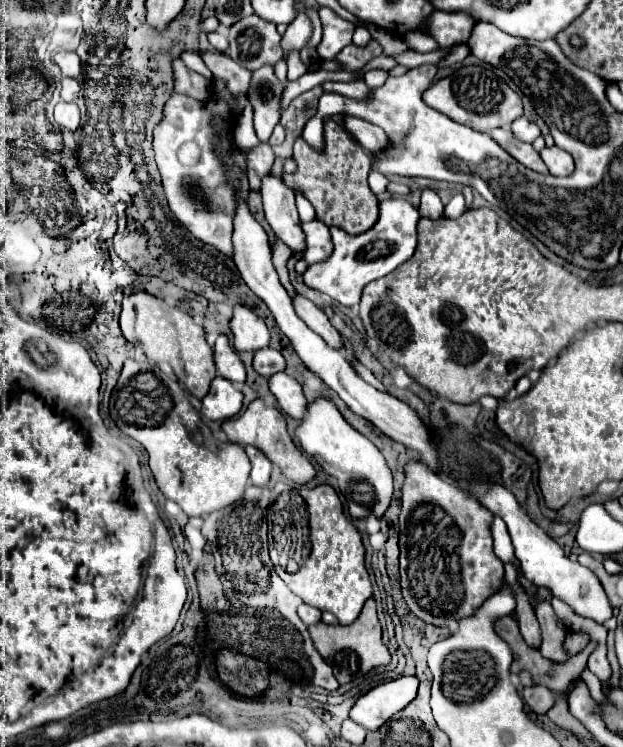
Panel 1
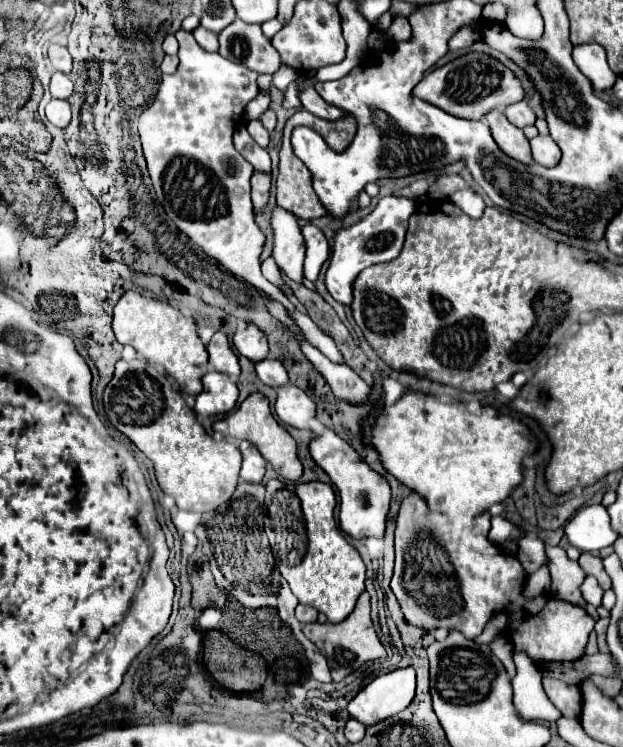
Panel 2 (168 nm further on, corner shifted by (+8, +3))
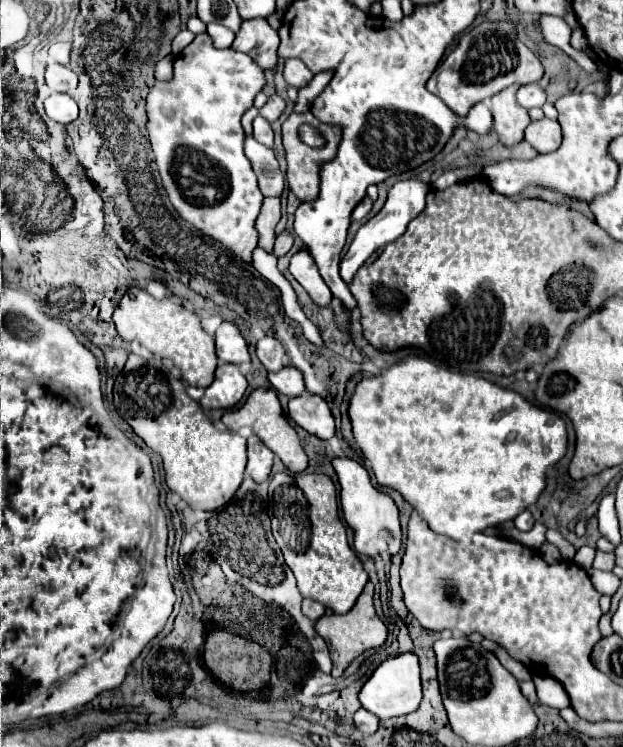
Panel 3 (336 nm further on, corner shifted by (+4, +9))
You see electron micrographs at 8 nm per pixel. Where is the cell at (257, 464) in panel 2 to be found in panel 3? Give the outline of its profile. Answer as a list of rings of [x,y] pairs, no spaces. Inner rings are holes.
[[[249,435],[247,439],[247,459],[247,475],[251,475],[257,483],[267,481],[273,465],[273,453],[257,435]]]

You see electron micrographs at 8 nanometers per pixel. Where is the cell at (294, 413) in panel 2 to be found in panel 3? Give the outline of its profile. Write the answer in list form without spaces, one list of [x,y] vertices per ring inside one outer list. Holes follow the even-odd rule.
[[[303,393],[289,399],[289,417],[319,439],[331,439],[335,435],[335,421],[329,411],[329,405],[323,397]]]

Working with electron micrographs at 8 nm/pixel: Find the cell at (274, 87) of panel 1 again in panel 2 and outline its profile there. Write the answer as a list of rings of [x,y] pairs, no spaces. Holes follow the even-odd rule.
[[[249,121],[249,123],[247,123],[247,131],[249,131],[249,135],[251,135],[261,147],[267,147],[267,143],[269,143],[269,133],[267,133],[267,129],[261,125],[261,121]]]

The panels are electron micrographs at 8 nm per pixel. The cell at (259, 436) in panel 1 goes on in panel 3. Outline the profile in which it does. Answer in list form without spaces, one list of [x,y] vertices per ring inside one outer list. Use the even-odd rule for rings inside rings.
[[[271,387],[269,389],[255,389],[247,399],[245,403],[239,407],[239,409],[233,409],[233,411],[227,411],[221,421],[225,423],[225,427],[229,431],[239,431],[243,427],[249,427],[281,461],[283,465],[291,471],[291,473],[301,473],[307,469],[307,455],[299,443],[299,435],[297,431],[289,425],[283,409],[281,409],[281,403],[277,399],[277,391],[273,391]]]

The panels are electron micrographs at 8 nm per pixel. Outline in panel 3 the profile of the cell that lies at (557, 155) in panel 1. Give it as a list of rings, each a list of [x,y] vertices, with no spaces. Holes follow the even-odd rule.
[[[543,117],[541,121],[531,121],[525,129],[525,139],[537,153],[553,153],[561,145],[561,127],[557,121]]]

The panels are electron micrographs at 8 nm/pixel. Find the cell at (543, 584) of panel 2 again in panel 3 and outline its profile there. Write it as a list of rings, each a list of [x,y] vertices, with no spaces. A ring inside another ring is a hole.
[[[545,543],[539,551],[541,551],[543,561],[545,561],[545,563],[549,563],[549,565],[553,565],[553,563],[557,563],[557,561],[561,559],[561,555],[559,555],[557,547],[555,547],[555,545],[551,545],[551,543]]]

